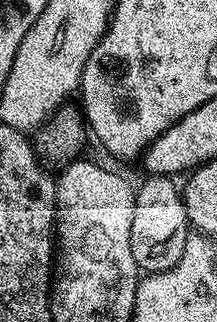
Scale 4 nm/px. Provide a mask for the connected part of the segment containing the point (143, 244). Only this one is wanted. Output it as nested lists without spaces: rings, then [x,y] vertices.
[[[148,176],[135,189],[134,219],[130,221],[130,250],[141,273],[165,272],[182,258],[190,225],[181,189],[170,176]]]

